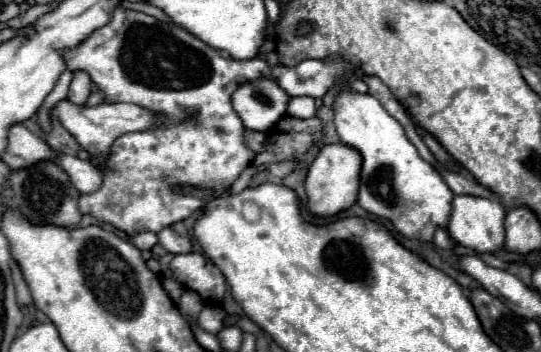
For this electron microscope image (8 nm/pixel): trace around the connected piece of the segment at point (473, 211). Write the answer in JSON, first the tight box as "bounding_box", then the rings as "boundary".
{"bounding_box":[447,194,505,252],"boundary":[[[459,194],[453,198],[453,210],[447,232],[461,246],[473,248],[477,252],[495,252],[503,248],[503,240],[505,240],[503,220],[505,220],[505,208],[497,200]]]}

